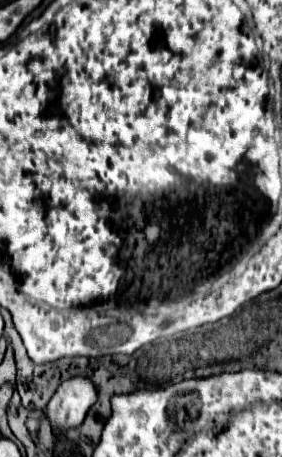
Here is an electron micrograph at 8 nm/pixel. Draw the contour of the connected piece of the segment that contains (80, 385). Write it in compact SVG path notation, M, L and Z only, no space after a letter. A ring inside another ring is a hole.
M86 377L66 379L64 383L60 383L46 407L48 419L64 429L78 427L96 399L98 389L94 389L94 383L86 381Z

